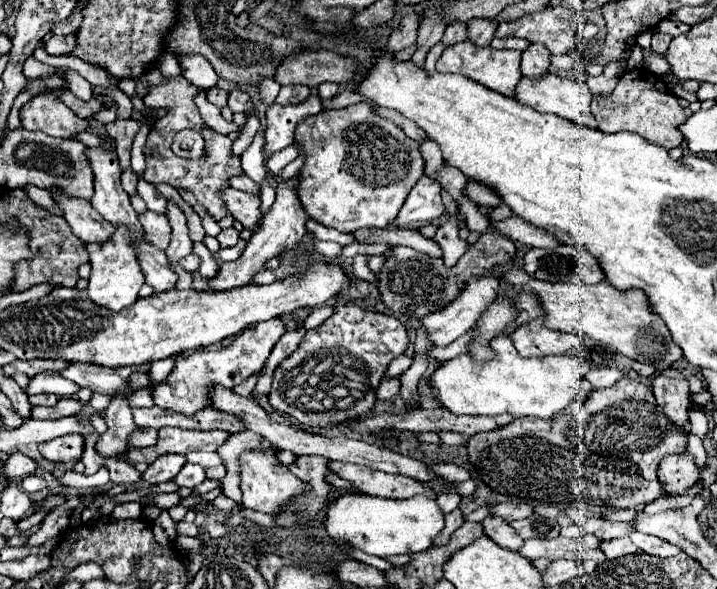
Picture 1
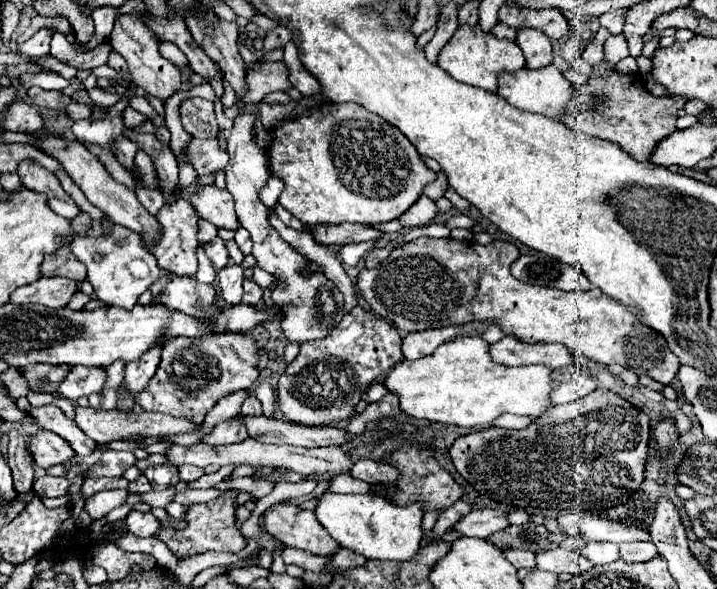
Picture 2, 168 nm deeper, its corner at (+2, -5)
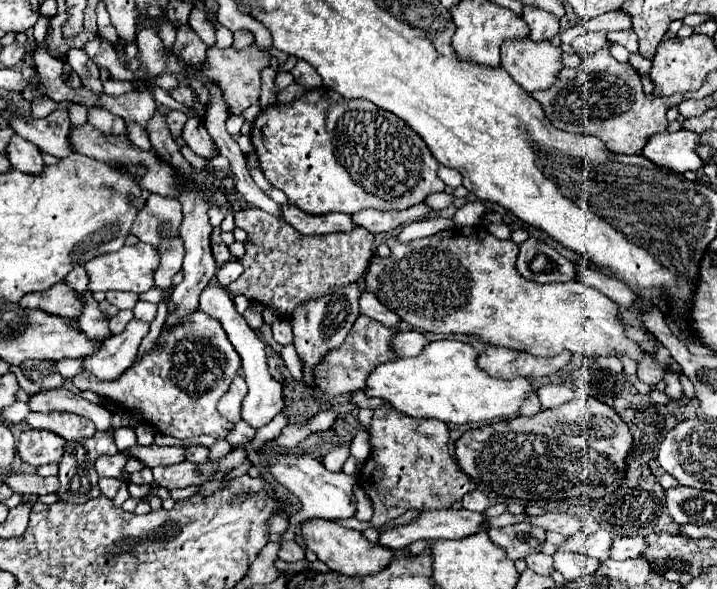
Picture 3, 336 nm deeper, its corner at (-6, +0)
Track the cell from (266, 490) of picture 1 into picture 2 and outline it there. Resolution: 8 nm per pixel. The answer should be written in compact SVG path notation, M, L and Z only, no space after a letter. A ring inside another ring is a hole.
M280 501L262 513L264 529L286 547L304 549L316 555L332 557L338 547L328 531L318 523L314 509L300 509L290 501Z

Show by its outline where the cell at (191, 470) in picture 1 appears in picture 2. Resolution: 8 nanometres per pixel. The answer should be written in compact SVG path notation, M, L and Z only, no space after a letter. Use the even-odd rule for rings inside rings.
M180 465L178 469L180 469L180 481L184 481L184 483L188 483L188 481L196 481L198 477L204 475L204 469L200 469L200 467L192 467L192 465Z

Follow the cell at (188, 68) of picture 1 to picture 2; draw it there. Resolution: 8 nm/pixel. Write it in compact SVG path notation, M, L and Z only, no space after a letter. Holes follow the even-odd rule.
M162 41L162 43L160 43L160 53L162 53L170 63L174 63L178 69L186 69L186 67L188 67L188 59L186 59L186 55L184 55L174 43L170 43L170 41Z

